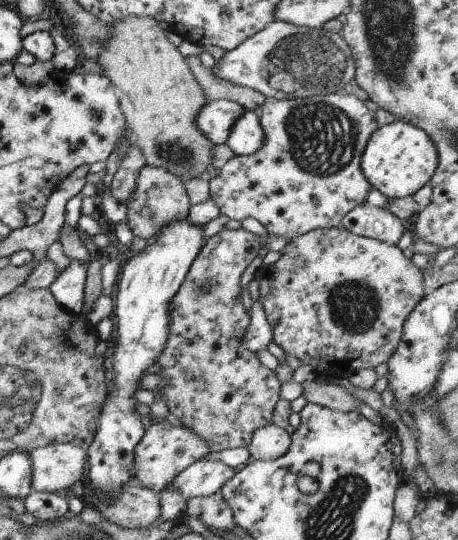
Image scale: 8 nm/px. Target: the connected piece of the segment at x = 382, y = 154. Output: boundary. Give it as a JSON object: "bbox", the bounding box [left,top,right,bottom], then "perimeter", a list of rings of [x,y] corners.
{"bbox":[361,119,439,199],"perimeter":[[[400,119],[379,127],[371,134],[361,158],[366,180],[388,199],[404,198],[418,192],[435,175],[439,158],[425,130]]]}

